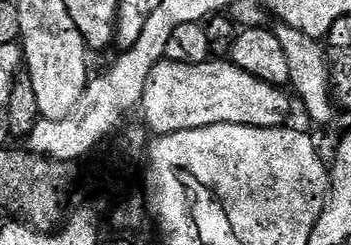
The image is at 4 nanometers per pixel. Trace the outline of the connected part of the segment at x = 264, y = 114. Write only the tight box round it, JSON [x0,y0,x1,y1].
[139,58,290,136]

